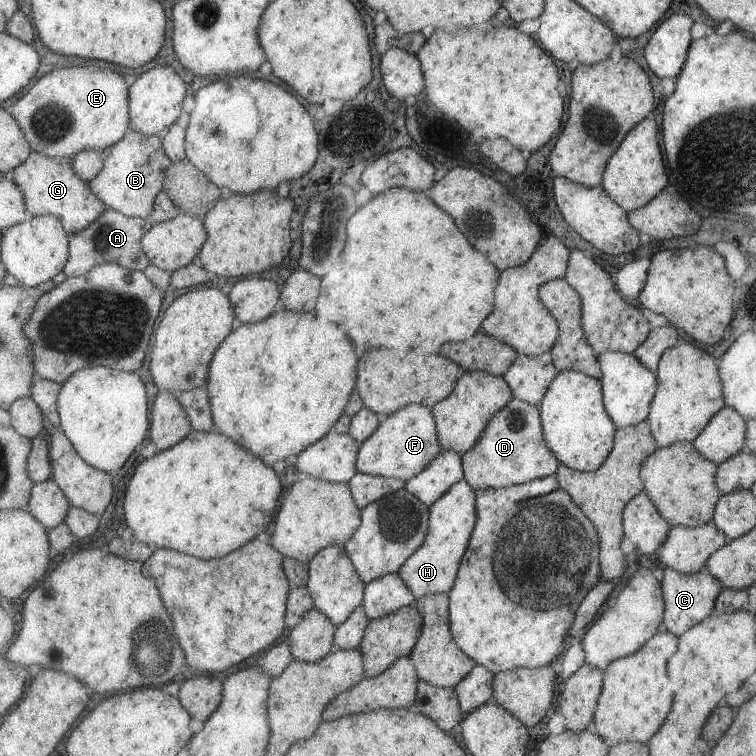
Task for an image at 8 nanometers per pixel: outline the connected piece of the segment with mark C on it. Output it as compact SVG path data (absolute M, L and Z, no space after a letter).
M669 567L662 568L662 571L663 578L660 585L662 588L664 613L662 614L663 620L661 625L662 629L678 637L700 620L713 614L715 599L722 591L723 586L717 579L705 572L705 568L701 568L701 572L697 571L690 575L678 573Z

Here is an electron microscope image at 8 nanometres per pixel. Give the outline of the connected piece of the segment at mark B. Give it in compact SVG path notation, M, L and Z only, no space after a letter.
M132 128L117 144L102 151L105 157L103 172L91 182L91 188L109 209L130 217L149 219L156 207L156 198L164 190L167 170L171 167L161 135L146 135Z

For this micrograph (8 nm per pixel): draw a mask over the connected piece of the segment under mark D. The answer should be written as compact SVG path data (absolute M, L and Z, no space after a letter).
M512 397L488 420L477 444L463 453L464 479L477 489L505 488L554 474L558 460L547 448L538 405Z

